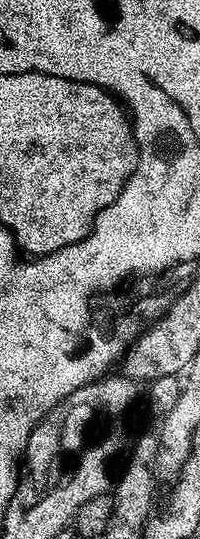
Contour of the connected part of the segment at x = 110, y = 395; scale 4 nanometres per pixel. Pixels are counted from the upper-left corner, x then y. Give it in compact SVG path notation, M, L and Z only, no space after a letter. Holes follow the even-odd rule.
M113 375L111 377L102 376L87 382L80 386L76 386L73 392L68 393L65 399L57 403L57 408L50 414L47 423L40 422L30 433L24 449L23 464L25 463L25 475L33 481L46 480L48 474L43 470L43 465L47 459L53 458L61 449L67 451L69 449L80 450L85 443L83 441L83 432L91 425L93 417L103 411L109 413L113 407L124 406L127 409L134 406L135 397L137 395L138 384L134 378L127 375ZM46 425L48 427L46 427ZM59 434L59 440L55 438ZM47 435L49 438L47 438Z

